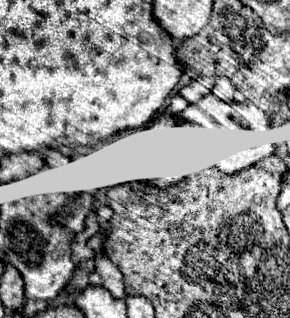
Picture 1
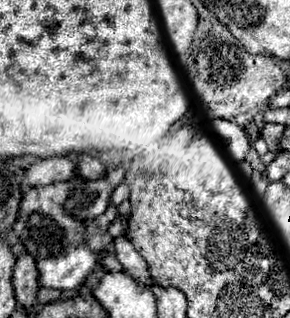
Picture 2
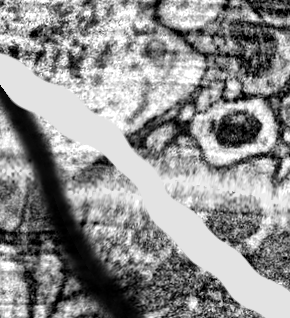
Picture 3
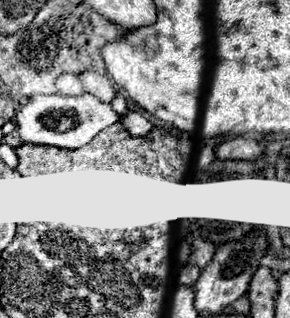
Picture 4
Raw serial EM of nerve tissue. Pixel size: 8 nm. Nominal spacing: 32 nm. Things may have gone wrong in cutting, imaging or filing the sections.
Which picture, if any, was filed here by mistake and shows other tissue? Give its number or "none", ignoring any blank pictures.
none

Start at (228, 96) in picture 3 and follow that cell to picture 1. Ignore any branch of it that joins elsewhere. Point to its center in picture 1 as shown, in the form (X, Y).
(225, 91)

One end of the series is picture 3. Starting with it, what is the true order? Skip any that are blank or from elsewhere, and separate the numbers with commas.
3, 4, 2, 1

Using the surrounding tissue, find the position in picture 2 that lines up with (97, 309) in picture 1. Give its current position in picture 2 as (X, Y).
(121, 301)

